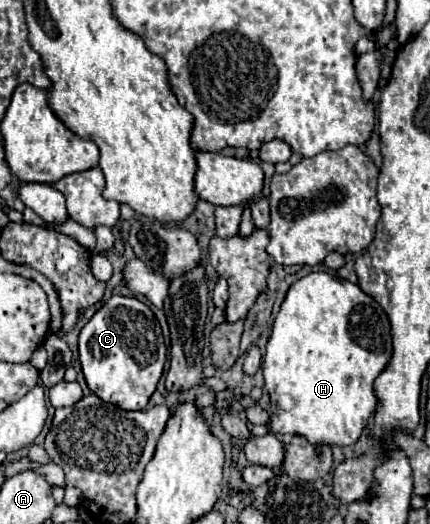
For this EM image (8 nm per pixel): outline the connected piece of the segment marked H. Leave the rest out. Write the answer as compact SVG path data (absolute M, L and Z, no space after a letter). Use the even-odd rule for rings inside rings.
M310 273L306 277L302 277L300 281L296 281L288 293L286 293L286 299L274 319L274 325L272 325L272 335L268 339L268 345L266 345L266 353L264 353L264 361L262 361L262 371L264 371L264 383L266 383L266 389L270 393L270 399L272 399L272 419L270 419L270 429L274 433L290 433L290 435L302 435L306 437L308 441L312 441L312 445L338 445L338 447L346 447L346 445L354 445L362 431L366 429L368 425L368 419L372 417L372 413L376 411L376 405L378 405L378 397L374 393L374 381L376 377L390 365L390 359L392 359L392 335L390 335L390 321L384 313L384 309L370 297L366 295L358 285L350 283L350 281L344 281L344 279L338 279L334 275L328 275L328 273ZM282 399L290 399L290 407L276 407L278 401Z

